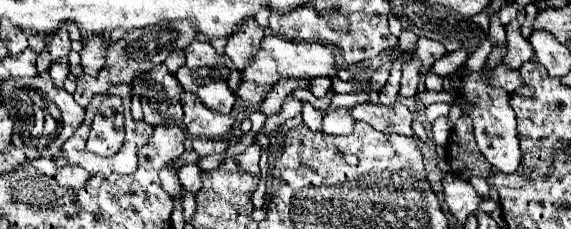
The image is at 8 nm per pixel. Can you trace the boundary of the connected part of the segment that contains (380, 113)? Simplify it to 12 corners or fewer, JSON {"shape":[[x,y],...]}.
{"shape":[[400,102],[352,106],[354,120],[380,132],[414,136],[412,114]]}

